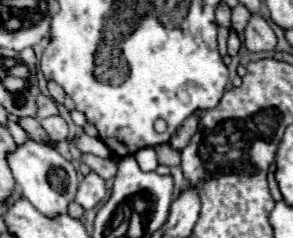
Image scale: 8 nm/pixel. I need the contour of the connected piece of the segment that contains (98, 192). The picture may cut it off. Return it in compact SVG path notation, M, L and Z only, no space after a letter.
M90 172L90 174L86 174L86 178L80 182L80 188L78 188L78 194L76 194L76 202L78 202L84 210L90 210L90 208L94 208L104 196L106 196L106 184L104 184L104 180L102 180L96 172Z

